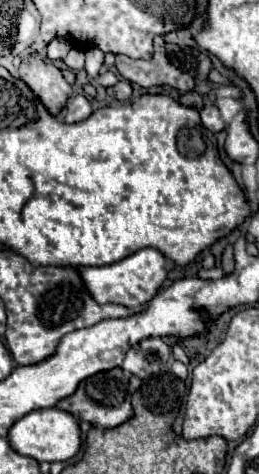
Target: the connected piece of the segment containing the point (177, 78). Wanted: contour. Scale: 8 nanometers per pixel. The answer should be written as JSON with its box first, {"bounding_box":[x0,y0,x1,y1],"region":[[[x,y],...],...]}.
{"bounding_box":[116,37,194,93],"region":[[[156,37],[154,39],[154,57],[152,59],[148,59],[148,61],[144,61],[144,59],[128,59],[128,57],[124,57],[124,55],[116,55],[116,69],[120,71],[120,75],[124,77],[124,79],[128,79],[130,83],[138,83],[138,85],[142,85],[142,87],[154,87],[154,85],[168,85],[168,87],[174,87],[174,89],[178,89],[178,91],[182,91],[182,93],[186,93],[186,91],[192,91],[194,89],[194,77],[192,75],[188,75],[188,73],[184,73],[184,71],[180,71],[178,67],[174,67],[172,63],[170,63],[170,59],[168,59],[168,55],[166,55],[166,47],[164,47],[164,39],[162,37]]]}

